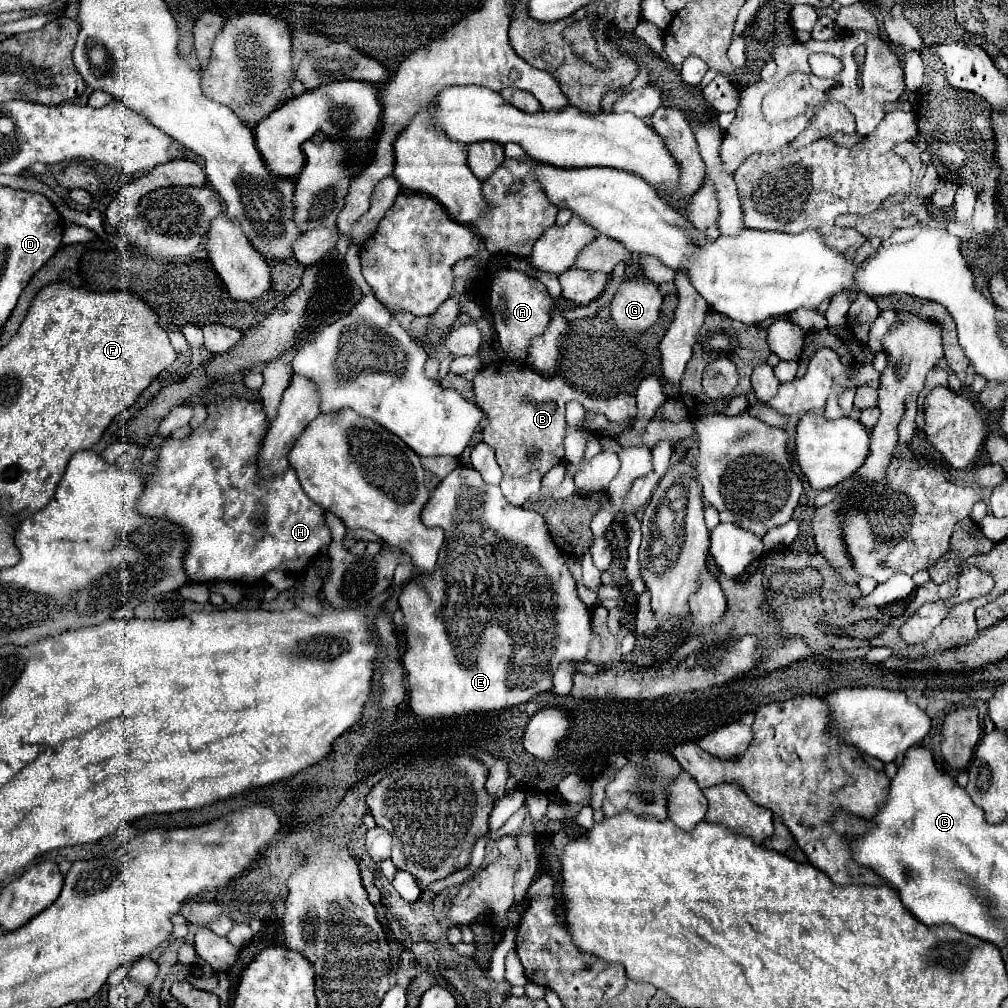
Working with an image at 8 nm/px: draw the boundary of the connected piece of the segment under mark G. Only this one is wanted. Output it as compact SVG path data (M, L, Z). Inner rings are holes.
M624 279L610 303L610 315L616 329L642 333L658 321L662 293L652 281Z

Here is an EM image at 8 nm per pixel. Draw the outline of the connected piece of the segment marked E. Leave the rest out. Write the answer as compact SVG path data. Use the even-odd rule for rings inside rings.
M458 465L448 477L444 477L434 493L430 495L428 503L422 509L422 523L426 527L442 527L446 541L440 549L438 565L432 575L422 575L420 579L410 581L402 595L400 595L400 607L404 613L404 635L406 635L406 651L402 657L404 669L408 673L410 683L410 709L420 719L444 719L444 717L460 717L468 713L488 713L488 711L500 711L518 703L530 701L534 695L548 691L552 687L552 673L556 667L564 661L584 661L590 641L592 641L592 627L590 627L590 611L588 607L578 599L576 593L576 581L572 573L568 571L568 559L556 545L552 545L552 537L548 537L548 527L544 525L544 519L530 509L514 507L510 505L498 485L488 485L480 477L480 473L472 467Z

